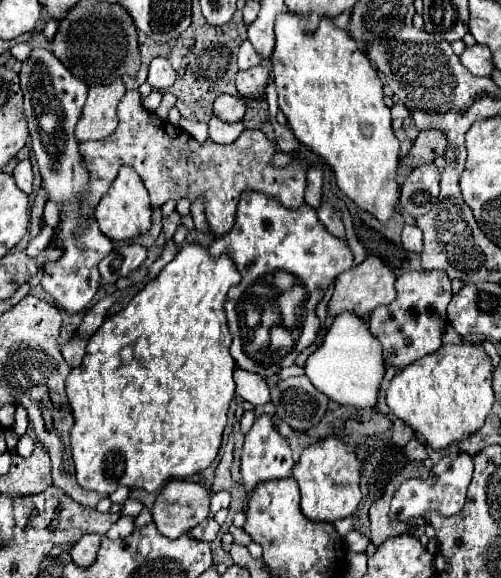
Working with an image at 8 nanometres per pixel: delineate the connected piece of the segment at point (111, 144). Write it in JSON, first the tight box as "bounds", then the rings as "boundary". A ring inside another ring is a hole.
{"bounds":[79,89,309,237],"boundary":[[[137,89],[125,91],[117,107],[119,125],[109,137],[79,143],[83,163],[89,171],[89,191],[81,197],[83,215],[93,215],[101,195],[113,183],[119,167],[123,165],[129,165],[139,173],[149,191],[151,207],[163,207],[169,199],[201,199],[209,227],[217,237],[223,237],[231,231],[239,195],[245,189],[255,189],[271,195],[279,199],[287,209],[297,209],[301,205],[307,187],[309,165],[301,159],[295,159],[287,167],[275,167],[273,155],[277,153],[277,143],[267,139],[263,131],[245,129],[243,135],[231,145],[217,145],[213,141],[199,143],[193,135],[147,111],[141,105],[141,95]]]}

